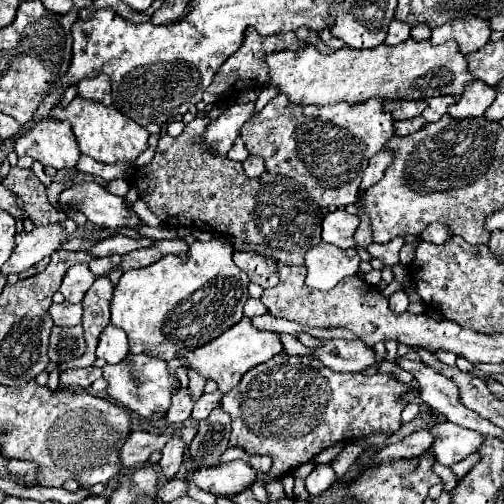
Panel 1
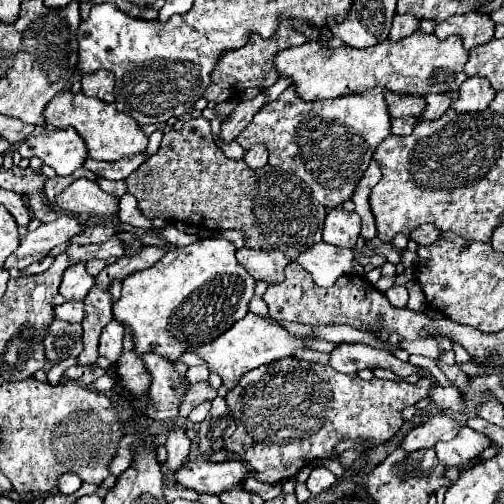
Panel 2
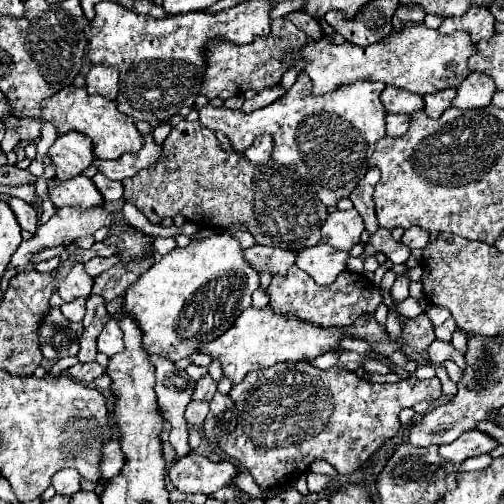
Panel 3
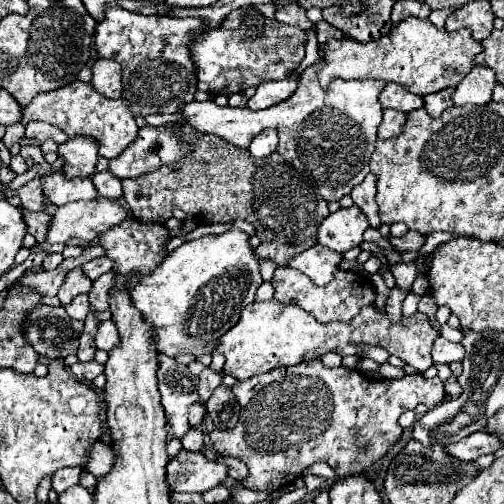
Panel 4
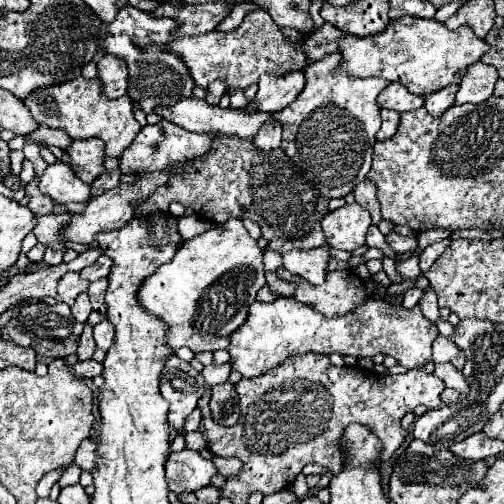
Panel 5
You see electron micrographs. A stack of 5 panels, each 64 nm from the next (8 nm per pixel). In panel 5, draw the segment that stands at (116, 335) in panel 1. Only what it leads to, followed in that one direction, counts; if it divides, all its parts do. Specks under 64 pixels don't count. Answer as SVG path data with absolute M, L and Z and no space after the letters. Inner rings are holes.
M108 320L96 324L94 326L94 340L96 340L98 348L108 350L114 344L114 326Z

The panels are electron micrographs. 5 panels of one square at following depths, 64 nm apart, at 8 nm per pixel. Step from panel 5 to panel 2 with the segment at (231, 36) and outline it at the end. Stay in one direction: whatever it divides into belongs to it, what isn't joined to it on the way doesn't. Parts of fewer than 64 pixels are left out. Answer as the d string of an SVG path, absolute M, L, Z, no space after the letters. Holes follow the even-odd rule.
M280 28L268 40L260 38L258 34L252 34L246 46L242 46L240 50L226 52L220 58L220 64L216 64L216 68L212 72L212 82L206 88L204 98L208 102L224 102L224 100L230 100L232 96L240 94L246 88L260 88L262 90L266 86L272 86L279 79L278 72L272 67L272 56L278 50L286 50L286 48L292 48L292 46L300 46L304 42L306 42L306 36L304 34L298 34L294 28L288 28L286 32Z

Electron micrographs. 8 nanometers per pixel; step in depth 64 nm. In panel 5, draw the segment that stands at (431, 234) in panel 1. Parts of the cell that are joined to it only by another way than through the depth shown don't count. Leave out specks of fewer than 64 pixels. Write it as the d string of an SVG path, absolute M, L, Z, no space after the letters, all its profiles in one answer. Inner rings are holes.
M390 232L386 236L386 242L392 246L394 252L402 254L402 252L412 252L418 248L418 238L416 236L400 236L396 232Z

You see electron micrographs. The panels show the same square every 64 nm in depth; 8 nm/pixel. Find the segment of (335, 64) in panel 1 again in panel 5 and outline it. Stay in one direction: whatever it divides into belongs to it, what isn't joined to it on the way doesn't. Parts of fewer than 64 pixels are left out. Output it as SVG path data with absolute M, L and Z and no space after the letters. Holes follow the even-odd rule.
M404 16L394 20L380 36L344 36L338 40L338 52L342 62L340 70L356 78L386 78L388 82L400 82L412 94L432 94L450 84L460 84L468 66L474 64L488 52L488 44L480 40L472 28L460 26L458 30L448 30L436 20Z

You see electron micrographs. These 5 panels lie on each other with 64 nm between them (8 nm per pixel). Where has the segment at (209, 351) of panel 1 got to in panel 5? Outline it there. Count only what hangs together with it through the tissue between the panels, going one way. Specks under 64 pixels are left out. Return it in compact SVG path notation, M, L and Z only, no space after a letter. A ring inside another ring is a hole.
M276 298L274 302L254 302L250 306L246 322L238 330L234 330L232 336L228 336L228 340L230 340L228 352L230 352L232 370L240 372L242 378L260 376L260 374L280 366L290 356L308 354L308 352L324 354L324 356L328 356L332 352L338 352L342 356L354 356L354 358L364 358L364 356L372 358L378 352L382 352L386 356L396 358L406 368L424 368L428 362L432 362L432 342L436 340L436 336L438 336L438 328L422 316L418 306L412 308L412 310L406 310L406 308L390 306L384 300L368 298L356 312L352 312L352 316L326 320L324 316L316 314L306 304L300 304L300 302L292 300L292 298Z

